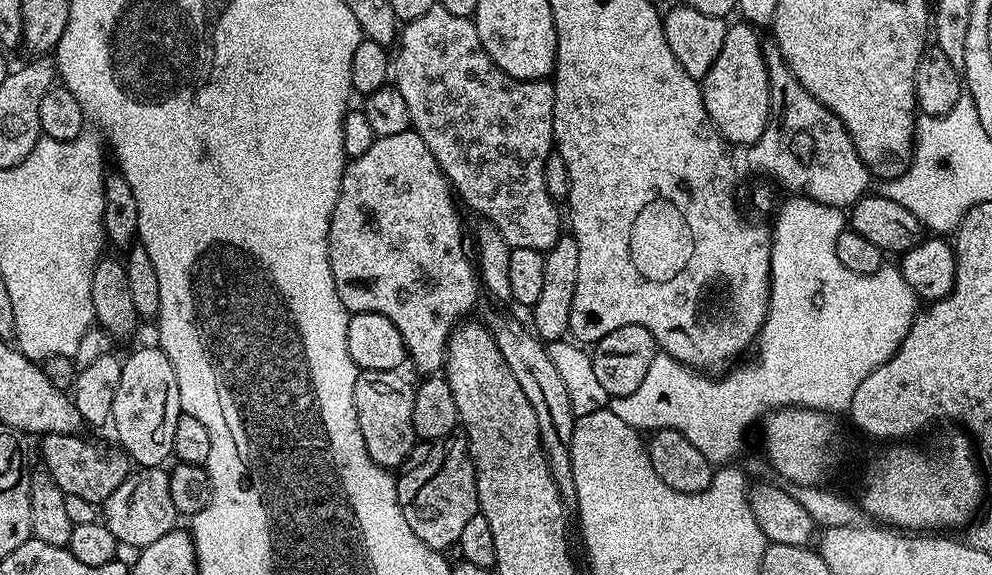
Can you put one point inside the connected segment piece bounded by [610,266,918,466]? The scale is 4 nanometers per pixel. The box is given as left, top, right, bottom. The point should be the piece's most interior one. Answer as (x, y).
(816, 348)

